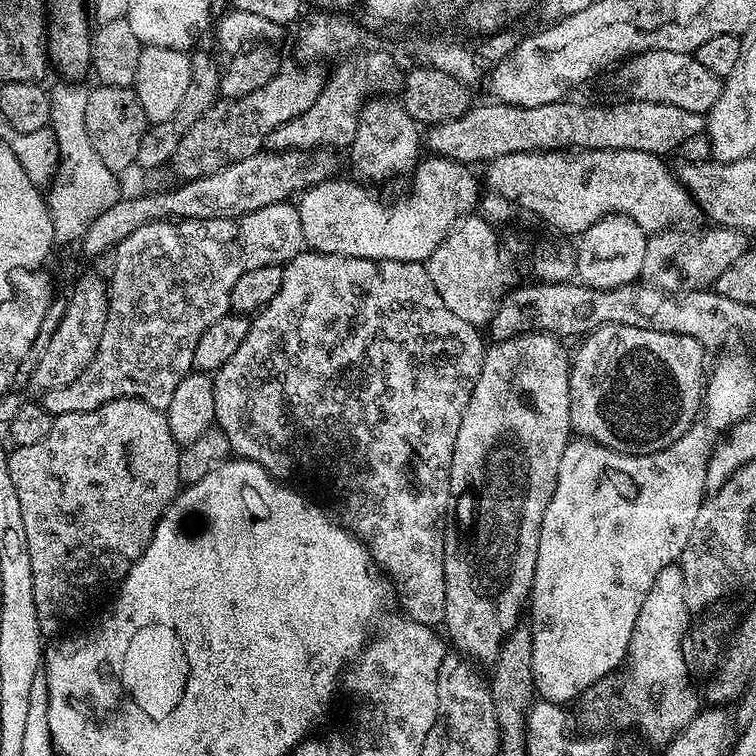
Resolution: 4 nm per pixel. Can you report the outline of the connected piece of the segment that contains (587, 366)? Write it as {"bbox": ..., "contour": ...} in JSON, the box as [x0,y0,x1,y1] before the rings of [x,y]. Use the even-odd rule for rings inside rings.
{"bbox":[570,324,706,456],"contour":[[[602,324],[593,332],[587,333],[579,344],[580,349],[574,352],[570,360],[570,422],[572,431],[577,437],[587,438],[592,443],[601,444],[602,447],[615,452],[641,456],[651,452],[661,452],[674,442],[678,442],[678,438],[682,438],[682,434],[686,434],[688,427],[698,418],[698,411],[702,406],[702,379],[706,374],[706,364],[704,368],[706,349],[694,337],[662,330],[642,330],[638,326],[626,326],[625,324]]]}

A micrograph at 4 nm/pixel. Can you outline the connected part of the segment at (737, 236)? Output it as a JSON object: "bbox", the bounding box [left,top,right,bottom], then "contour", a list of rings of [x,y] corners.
{"bbox":[640,226,750,292],"contour":[[[669,226],[663,232],[651,233],[646,242],[646,255],[642,258],[640,271],[643,283],[661,288],[663,292],[696,292],[700,288],[711,289],[716,283],[718,274],[722,274],[750,246],[748,233],[739,228],[723,226],[707,226],[708,228],[692,228],[696,226]]]}

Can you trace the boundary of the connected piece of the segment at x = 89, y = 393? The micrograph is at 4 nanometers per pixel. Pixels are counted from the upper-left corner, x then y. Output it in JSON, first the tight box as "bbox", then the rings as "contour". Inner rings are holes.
{"bbox":[43,219,242,416],"contour":[[[177,219],[175,222],[138,226],[134,234],[116,245],[114,254],[124,256],[124,260],[120,260],[120,268],[132,268],[132,284],[136,284],[136,288],[128,292],[132,300],[124,296],[124,304],[120,304],[120,308],[128,308],[128,314],[114,316],[114,324],[118,330],[124,326],[124,334],[122,330],[120,334],[106,330],[106,336],[101,336],[102,350],[97,350],[96,357],[86,366],[84,373],[69,385],[43,393],[45,410],[56,416],[98,410],[98,406],[118,398],[134,398],[167,410],[178,382],[193,371],[198,338],[202,338],[202,334],[206,334],[206,330],[210,330],[218,318],[229,315],[230,290],[234,290],[234,282],[238,282],[242,271],[238,228],[231,220]]]}

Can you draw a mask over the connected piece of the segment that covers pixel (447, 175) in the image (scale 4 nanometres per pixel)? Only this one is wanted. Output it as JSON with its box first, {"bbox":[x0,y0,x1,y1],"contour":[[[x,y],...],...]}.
{"bbox":[298,155,482,262],"contour":[[[429,155],[421,159],[411,173],[412,185],[408,193],[398,197],[393,204],[383,204],[368,189],[371,187],[355,179],[333,178],[315,184],[298,200],[304,243],[311,251],[322,254],[426,262],[457,220],[475,209],[472,207],[480,196],[480,188],[482,192],[482,184],[472,172],[475,171],[467,164]]]}

